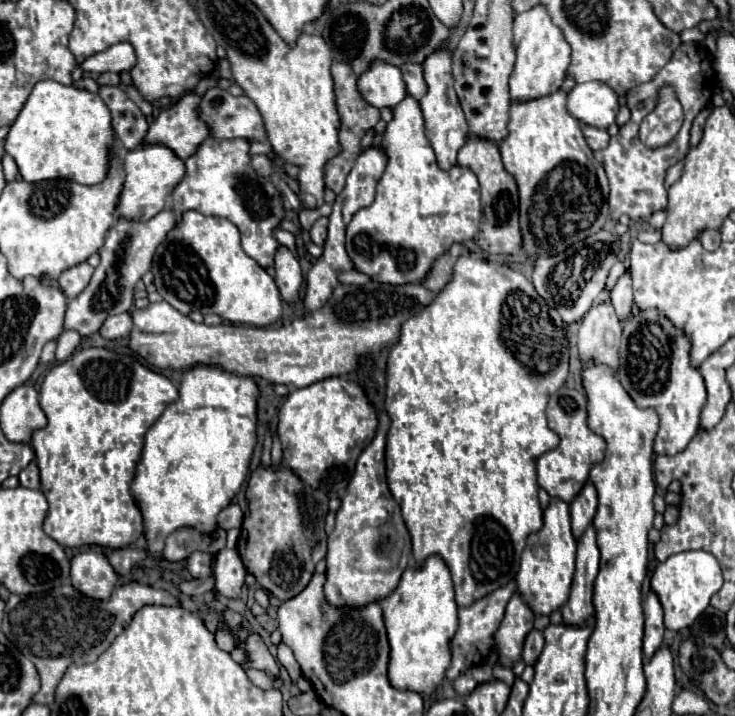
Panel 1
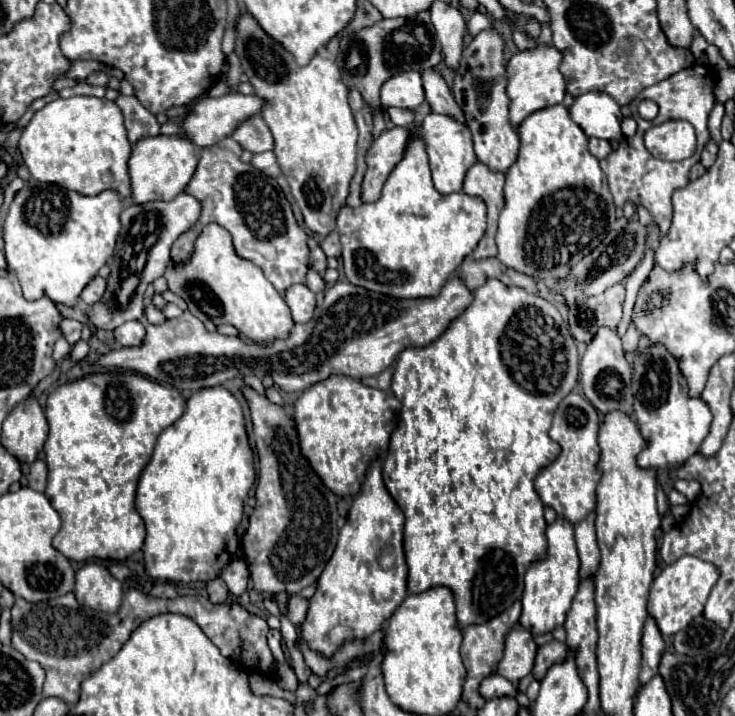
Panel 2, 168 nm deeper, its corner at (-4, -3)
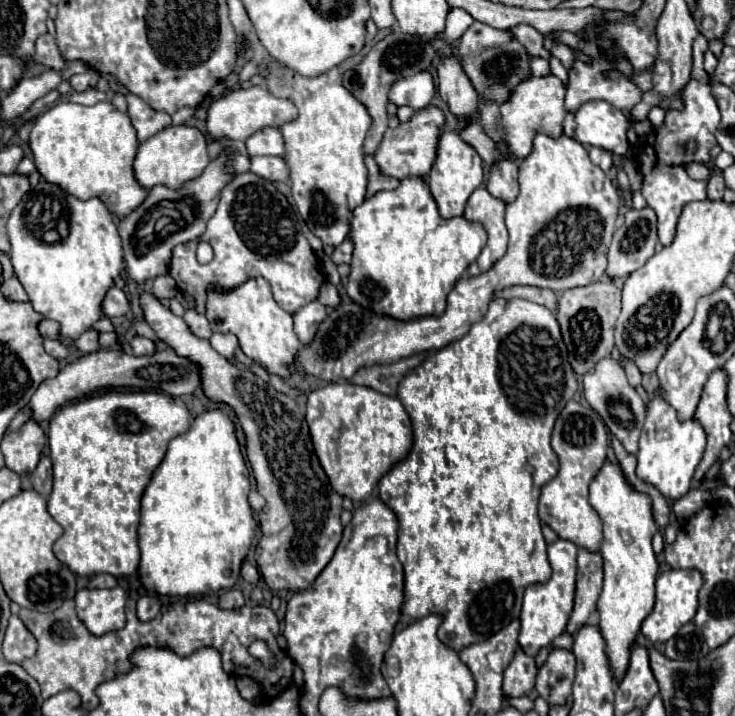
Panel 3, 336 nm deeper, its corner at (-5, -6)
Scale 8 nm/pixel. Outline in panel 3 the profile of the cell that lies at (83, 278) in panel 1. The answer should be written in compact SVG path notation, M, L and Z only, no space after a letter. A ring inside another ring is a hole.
M111 287L103 301L103 313L107 317L123 317L129 313L129 299L123 289Z

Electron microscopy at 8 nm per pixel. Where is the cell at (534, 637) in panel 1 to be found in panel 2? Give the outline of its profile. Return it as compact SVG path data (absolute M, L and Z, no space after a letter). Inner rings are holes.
M552 640L552 642L544 644L544 646L540 646L540 648L538 648L538 654L536 654L534 670L532 670L534 678L536 678L536 680L542 680L544 674L546 674L546 670L548 670L552 664L562 662L562 660L566 658L566 652L568 652L566 644L558 642L558 640Z

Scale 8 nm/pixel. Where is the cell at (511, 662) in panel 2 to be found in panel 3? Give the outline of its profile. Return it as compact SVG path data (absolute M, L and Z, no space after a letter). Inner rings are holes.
M517 649L513 661L503 671L503 697L527 697L529 691L535 687L535 675L537 667L533 657Z

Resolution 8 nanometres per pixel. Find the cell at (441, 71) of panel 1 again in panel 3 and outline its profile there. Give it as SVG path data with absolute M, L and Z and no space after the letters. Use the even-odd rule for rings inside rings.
M443 131L441 139L439 139L439 149L437 149L437 159L435 165L429 173L431 181L429 181L429 191L437 203L437 209L441 213L443 219L451 219L451 217L459 217L463 215L467 197L479 187L483 185L483 163L481 157L475 153L475 149L471 149L471 145L467 145L457 133L453 131Z

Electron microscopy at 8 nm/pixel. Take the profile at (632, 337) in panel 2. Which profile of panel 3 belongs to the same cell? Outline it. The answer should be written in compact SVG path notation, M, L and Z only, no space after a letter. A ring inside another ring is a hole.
M621 359L623 361L623 365L625 365L625 373L627 373L627 379L629 379L629 383L637 389L639 385L641 385L641 373L639 373L639 369L633 365L633 363L629 363L629 361L625 361L625 359Z

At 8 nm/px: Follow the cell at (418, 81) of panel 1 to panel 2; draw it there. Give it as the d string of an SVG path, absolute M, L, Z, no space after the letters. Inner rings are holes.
M432 68L430 70L422 70L422 82L424 82L426 102L430 104L432 112L448 114L448 116L464 122L464 114L462 114L460 106L454 102L448 84L444 82L444 78L436 70L432 70Z

